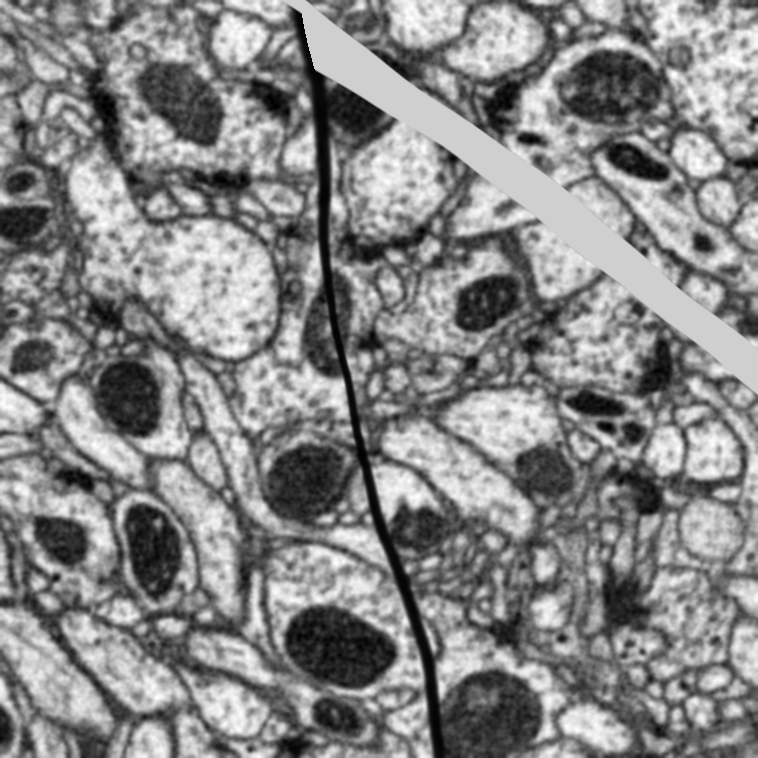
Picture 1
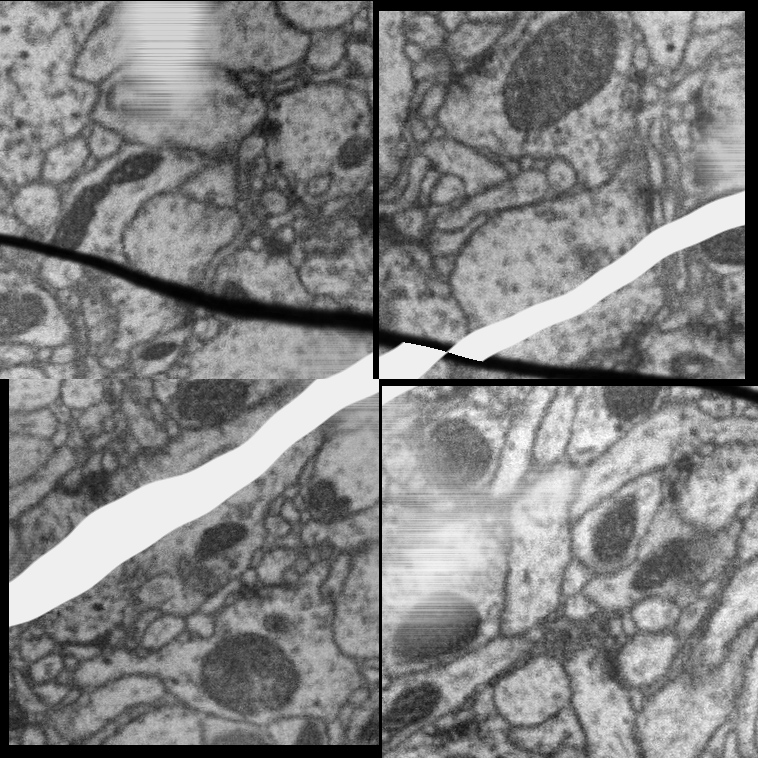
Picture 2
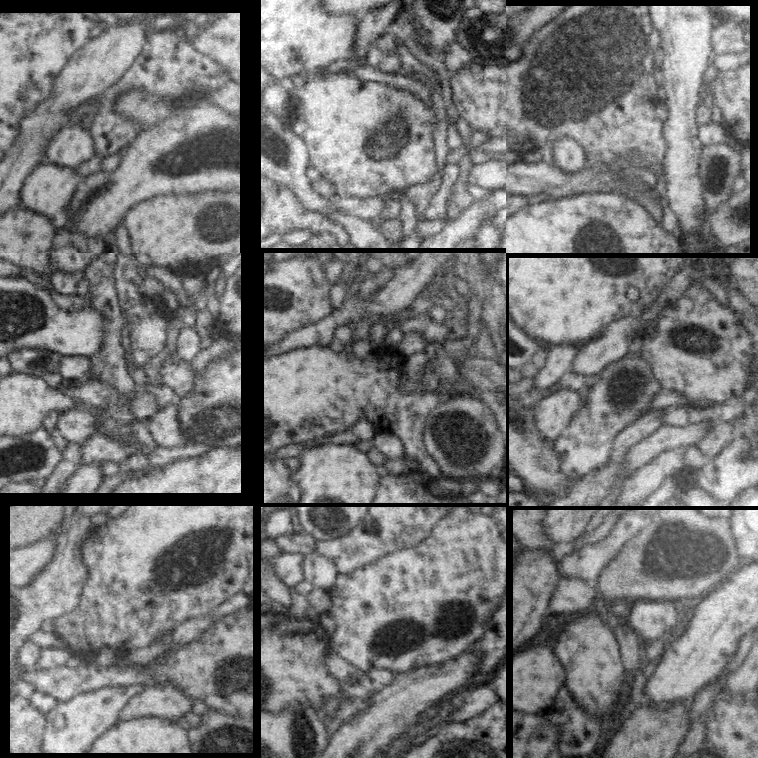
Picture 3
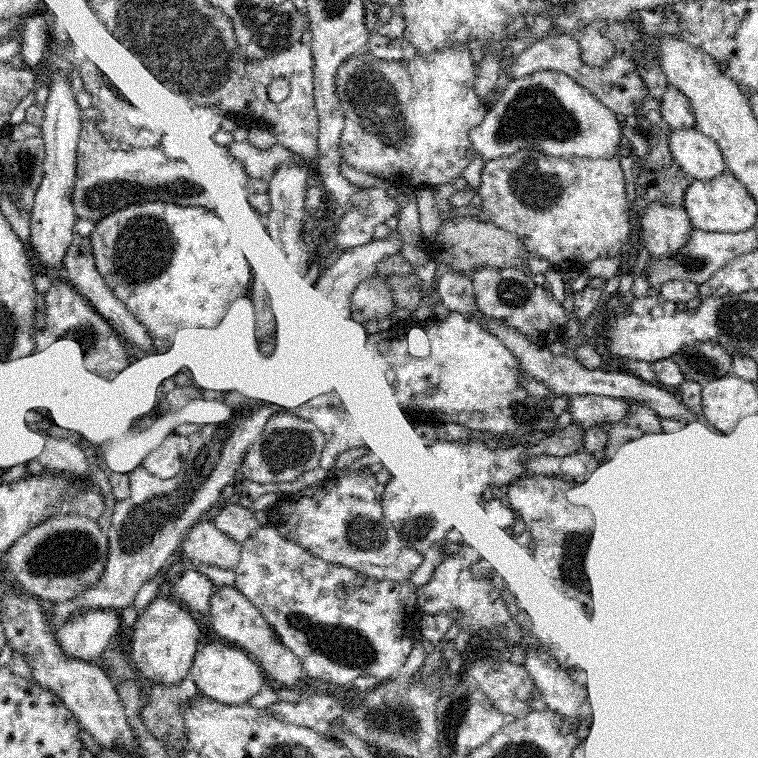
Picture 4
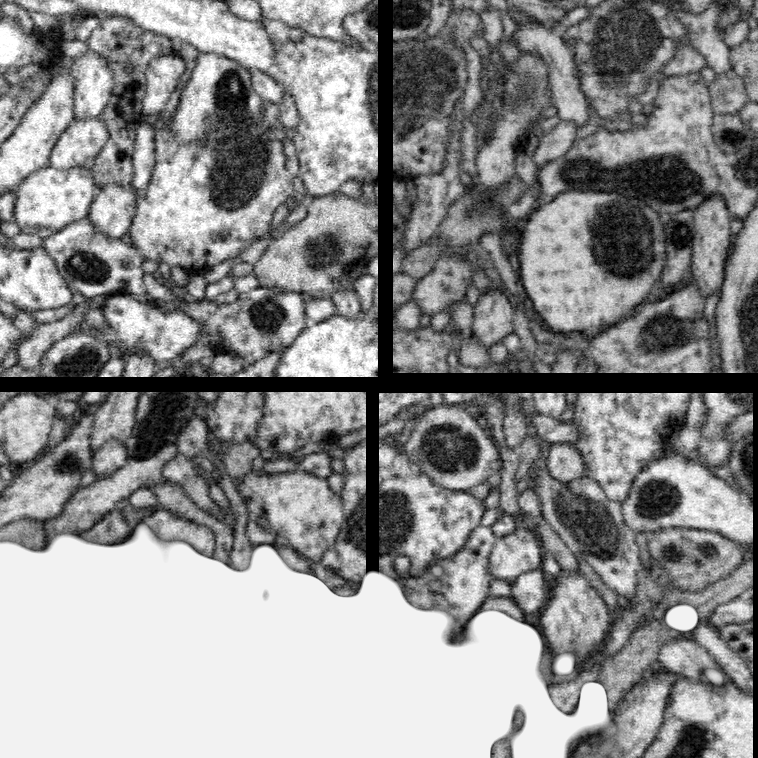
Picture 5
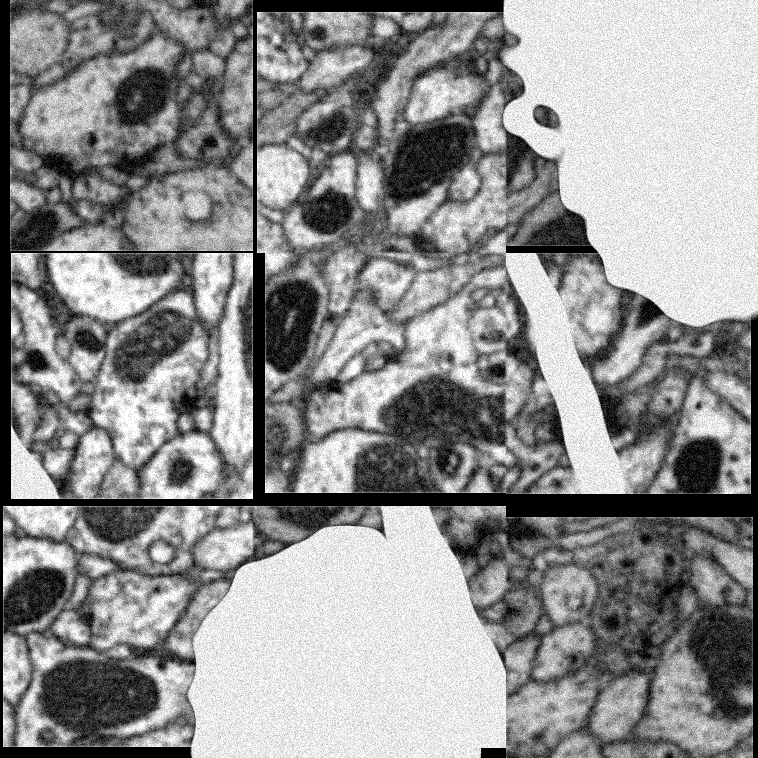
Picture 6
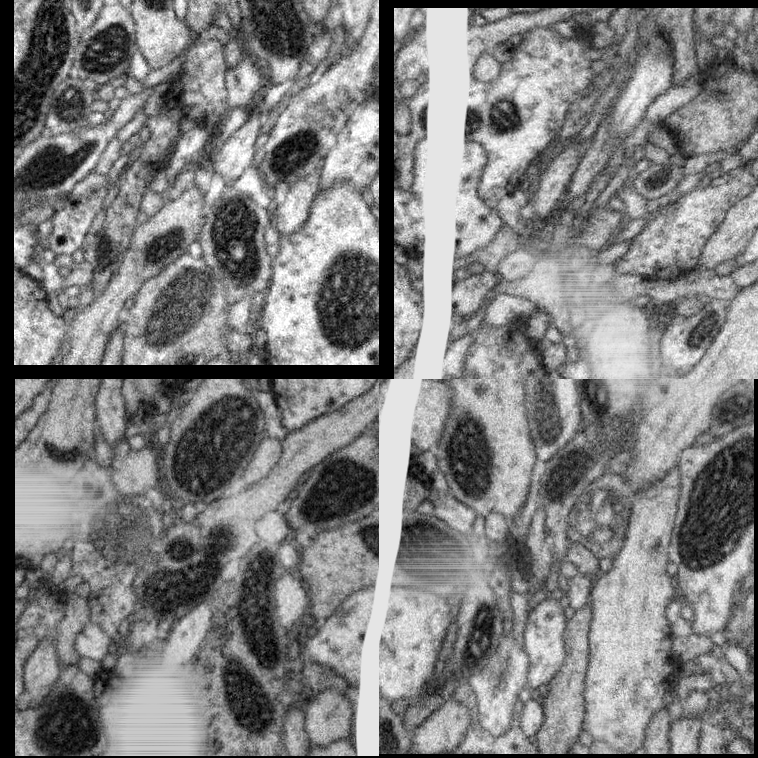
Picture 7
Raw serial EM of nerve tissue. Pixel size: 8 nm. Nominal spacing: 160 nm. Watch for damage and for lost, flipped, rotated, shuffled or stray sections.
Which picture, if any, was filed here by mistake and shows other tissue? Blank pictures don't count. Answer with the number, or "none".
7

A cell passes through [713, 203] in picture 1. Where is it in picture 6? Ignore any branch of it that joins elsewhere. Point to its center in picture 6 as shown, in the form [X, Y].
[566, 648]

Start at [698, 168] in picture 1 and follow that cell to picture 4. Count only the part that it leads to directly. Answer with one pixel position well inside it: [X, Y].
[676, 113]

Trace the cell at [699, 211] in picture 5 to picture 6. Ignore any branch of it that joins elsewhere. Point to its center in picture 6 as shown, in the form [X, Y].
[212, 267]

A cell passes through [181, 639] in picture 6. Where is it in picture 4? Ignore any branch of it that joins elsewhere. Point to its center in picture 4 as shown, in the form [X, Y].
[239, 623]

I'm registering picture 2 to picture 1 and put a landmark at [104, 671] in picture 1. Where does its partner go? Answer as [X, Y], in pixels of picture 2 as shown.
[662, 667]

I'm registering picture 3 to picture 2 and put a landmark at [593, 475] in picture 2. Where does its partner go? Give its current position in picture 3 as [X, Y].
[586, 480]

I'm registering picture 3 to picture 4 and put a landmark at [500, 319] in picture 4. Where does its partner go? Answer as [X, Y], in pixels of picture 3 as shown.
[287, 332]

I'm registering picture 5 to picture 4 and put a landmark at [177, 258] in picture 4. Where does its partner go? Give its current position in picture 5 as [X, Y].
[586, 245]

